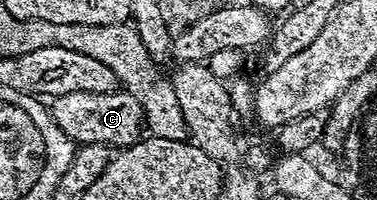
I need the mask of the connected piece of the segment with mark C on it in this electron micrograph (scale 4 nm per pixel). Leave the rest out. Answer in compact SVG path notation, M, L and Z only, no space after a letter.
M118 90L107 94L67 94L52 101L53 121L78 145L103 144L113 150L130 148L142 139L145 128L145 107L131 92Z

